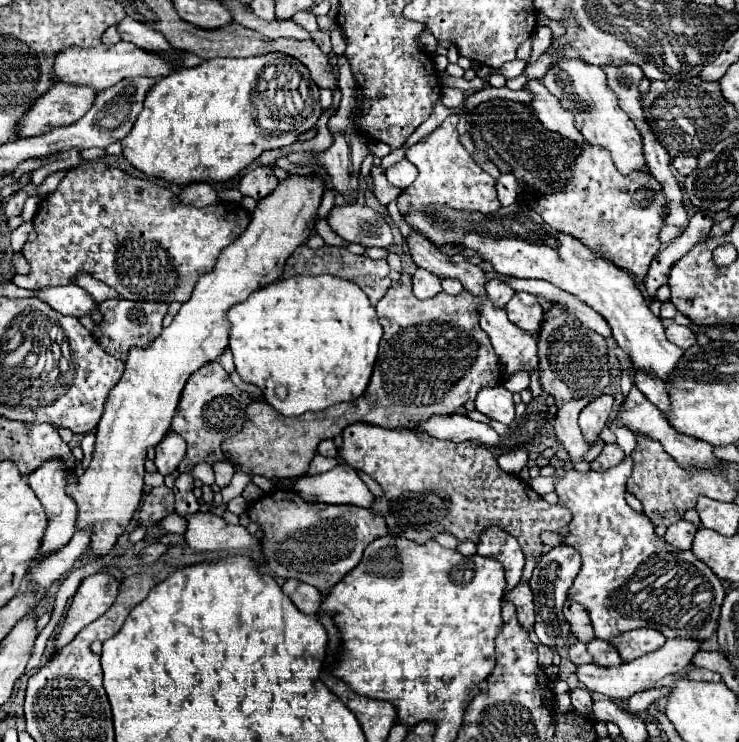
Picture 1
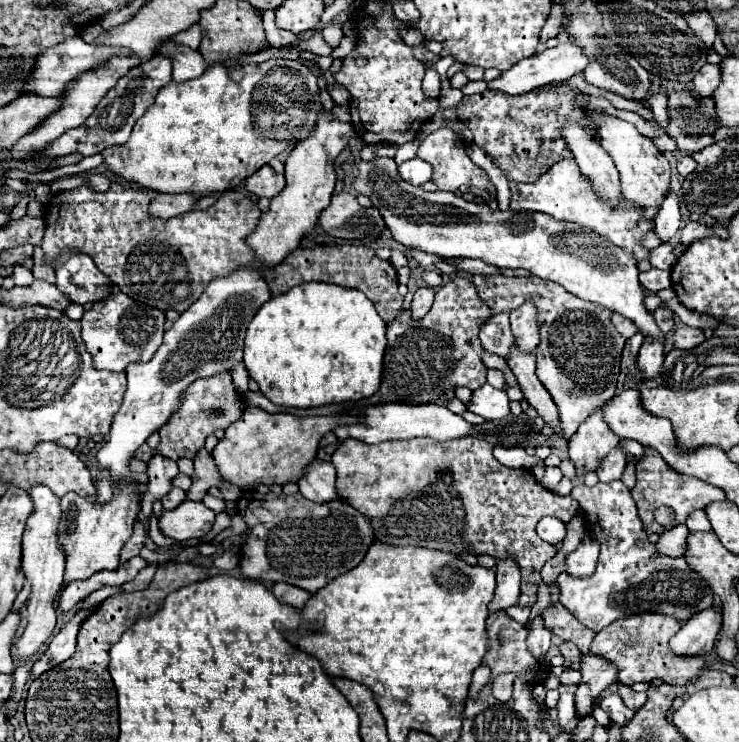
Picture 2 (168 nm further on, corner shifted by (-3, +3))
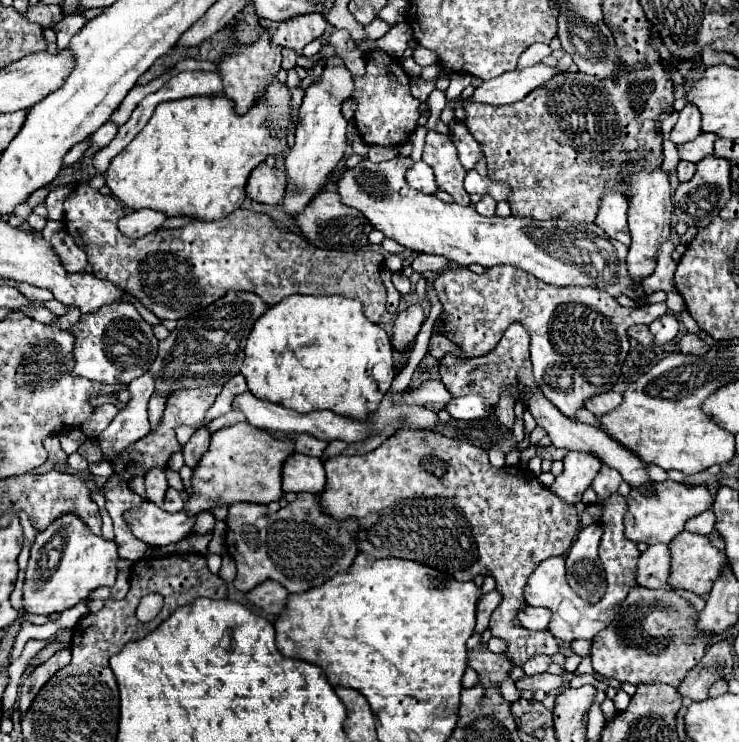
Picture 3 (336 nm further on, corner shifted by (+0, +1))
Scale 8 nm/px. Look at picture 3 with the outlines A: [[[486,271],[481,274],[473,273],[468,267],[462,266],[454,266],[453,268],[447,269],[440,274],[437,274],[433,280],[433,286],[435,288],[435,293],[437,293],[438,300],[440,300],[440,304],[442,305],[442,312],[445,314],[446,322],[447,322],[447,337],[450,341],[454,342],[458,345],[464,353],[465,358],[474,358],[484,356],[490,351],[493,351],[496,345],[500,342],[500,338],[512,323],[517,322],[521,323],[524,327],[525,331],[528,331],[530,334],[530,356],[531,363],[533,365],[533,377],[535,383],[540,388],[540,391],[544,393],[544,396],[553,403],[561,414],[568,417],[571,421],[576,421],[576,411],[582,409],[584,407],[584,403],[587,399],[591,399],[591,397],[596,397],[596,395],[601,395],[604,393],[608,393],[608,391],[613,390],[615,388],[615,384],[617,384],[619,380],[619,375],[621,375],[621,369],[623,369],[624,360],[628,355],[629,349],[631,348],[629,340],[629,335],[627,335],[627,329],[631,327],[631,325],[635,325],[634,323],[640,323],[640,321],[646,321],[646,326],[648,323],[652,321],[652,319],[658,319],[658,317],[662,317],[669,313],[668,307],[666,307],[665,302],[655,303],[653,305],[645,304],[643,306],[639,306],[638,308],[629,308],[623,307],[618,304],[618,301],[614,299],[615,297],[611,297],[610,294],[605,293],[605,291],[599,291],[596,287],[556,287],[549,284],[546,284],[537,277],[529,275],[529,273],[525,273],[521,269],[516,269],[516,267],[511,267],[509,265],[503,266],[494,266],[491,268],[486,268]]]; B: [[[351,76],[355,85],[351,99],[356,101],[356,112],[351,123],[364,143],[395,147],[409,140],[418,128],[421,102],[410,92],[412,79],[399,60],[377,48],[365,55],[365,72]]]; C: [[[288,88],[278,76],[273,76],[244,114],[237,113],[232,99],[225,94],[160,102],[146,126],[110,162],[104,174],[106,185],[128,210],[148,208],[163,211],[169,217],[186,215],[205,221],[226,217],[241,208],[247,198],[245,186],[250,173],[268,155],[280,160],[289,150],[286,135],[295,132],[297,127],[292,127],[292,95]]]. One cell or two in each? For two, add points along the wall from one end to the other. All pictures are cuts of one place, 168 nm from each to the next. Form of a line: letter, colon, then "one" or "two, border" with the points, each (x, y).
A: one
B: one
C: one

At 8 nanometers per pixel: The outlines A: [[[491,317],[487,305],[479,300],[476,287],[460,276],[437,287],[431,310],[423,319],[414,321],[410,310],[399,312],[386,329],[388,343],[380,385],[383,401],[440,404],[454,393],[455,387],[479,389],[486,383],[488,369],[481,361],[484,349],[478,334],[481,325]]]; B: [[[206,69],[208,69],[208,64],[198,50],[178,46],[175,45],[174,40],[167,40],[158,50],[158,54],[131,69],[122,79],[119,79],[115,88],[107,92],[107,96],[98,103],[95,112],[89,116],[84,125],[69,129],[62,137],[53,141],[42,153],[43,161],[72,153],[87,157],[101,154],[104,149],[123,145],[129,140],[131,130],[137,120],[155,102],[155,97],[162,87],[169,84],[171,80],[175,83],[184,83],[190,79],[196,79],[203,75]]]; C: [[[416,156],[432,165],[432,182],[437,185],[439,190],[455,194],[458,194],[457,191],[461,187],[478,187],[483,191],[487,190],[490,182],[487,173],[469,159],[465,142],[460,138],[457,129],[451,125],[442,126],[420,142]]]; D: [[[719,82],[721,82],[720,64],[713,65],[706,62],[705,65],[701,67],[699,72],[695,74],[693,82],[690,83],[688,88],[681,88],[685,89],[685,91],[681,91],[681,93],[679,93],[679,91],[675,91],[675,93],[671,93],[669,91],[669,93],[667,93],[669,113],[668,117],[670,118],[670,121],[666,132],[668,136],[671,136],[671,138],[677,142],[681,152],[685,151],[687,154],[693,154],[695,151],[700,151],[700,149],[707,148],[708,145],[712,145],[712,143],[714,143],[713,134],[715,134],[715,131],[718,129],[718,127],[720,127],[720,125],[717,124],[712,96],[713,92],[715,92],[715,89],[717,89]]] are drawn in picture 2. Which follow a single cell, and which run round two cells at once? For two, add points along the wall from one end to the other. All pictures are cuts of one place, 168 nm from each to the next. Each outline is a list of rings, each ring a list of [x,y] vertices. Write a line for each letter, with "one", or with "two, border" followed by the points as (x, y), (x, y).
A: one
B: two, border (158, 54), (165, 53), (170, 57), (172, 79)
C: one
D: two, border (688, 87), (697, 99), (703, 99), (707, 96), (711, 97)

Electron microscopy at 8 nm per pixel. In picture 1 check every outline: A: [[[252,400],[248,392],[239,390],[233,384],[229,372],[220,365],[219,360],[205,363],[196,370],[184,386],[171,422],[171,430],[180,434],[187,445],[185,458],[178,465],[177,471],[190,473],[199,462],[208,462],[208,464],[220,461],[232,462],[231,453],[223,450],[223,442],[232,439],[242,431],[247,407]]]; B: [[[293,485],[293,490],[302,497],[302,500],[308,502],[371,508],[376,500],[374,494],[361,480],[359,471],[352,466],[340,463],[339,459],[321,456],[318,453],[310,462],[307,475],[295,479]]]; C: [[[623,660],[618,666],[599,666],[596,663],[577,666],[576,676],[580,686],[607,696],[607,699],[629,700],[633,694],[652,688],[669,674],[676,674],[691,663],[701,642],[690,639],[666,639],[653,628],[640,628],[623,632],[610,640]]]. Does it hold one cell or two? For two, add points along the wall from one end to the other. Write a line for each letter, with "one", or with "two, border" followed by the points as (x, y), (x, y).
A: one
B: two, border (339, 463), (320, 473), (307, 475)
C: two, border (667, 639), (657, 649), (631, 660), (623, 661)

